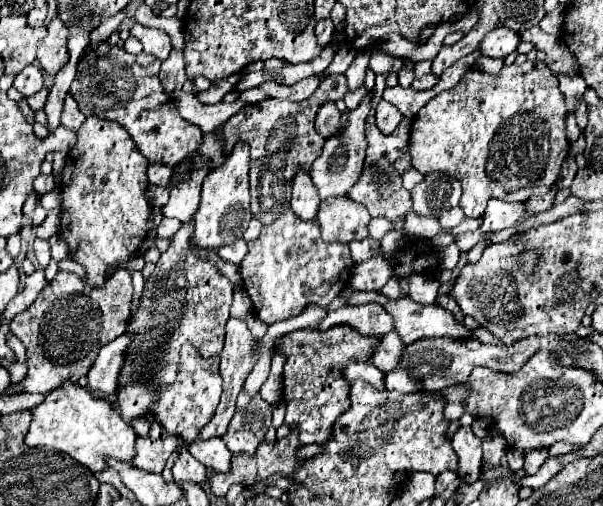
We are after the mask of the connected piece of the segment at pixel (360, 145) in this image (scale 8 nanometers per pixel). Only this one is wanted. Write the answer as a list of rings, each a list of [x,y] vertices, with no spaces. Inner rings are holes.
[[[369,91],[357,109],[347,113],[347,121],[343,125],[343,133],[339,133],[339,137],[329,137],[323,145],[323,153],[319,153],[319,157],[315,159],[315,165],[311,165],[311,179],[313,185],[317,187],[321,199],[327,197],[343,197],[347,195],[347,189],[351,185],[355,185],[361,177],[361,167],[365,161],[365,149],[367,149],[367,139],[365,139],[365,121],[371,113],[371,99],[373,99],[373,91]]]

